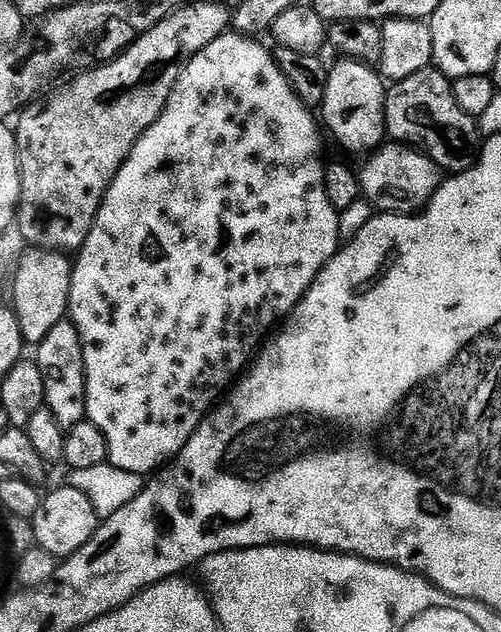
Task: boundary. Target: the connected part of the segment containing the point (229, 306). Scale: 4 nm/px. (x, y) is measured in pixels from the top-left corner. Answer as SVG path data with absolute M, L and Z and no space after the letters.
M230 30L227 31L226 35L216 38L208 46L204 46L204 50L200 50L200 54L196 54L190 61L182 65L182 70L178 73L178 80L174 83L173 90L170 91L170 97L164 106L164 110L156 118L156 122L152 122L152 126L148 126L148 130L144 135L134 143L134 149L130 151L129 158L122 163L116 178L108 186L106 196L103 198L100 210L94 219L92 230L88 234L84 246L78 249L76 253L78 261L75 259L72 264L72 271L68 277L70 282L68 319L76 326L76 330L80 334L82 349L84 350L86 419L96 426L100 426L100 430L108 442L108 450L110 451L109 463L120 470L137 472L139 474L154 474L173 461L174 457L182 451L182 447L192 438L194 431L206 419L211 409L223 399L227 389L243 375L244 369L251 363L252 357L257 353L263 341L267 339L271 329L283 318L289 316L290 311L302 301L302 295L310 289L312 282L320 274L320 270L338 253L340 247L340 239L338 240L338 216L340 216L340 212L339 209L332 206L332 202L328 202L328 194L324 190L324 160L318 157L318 151L322 148L322 140L318 137L319 121L316 119L315 113L307 108L306 103L298 97L296 90L292 90L288 78L284 78L280 66L274 61L273 51L269 47L266 49L264 45L257 44L258 42L257 39L240 36L237 32Z

